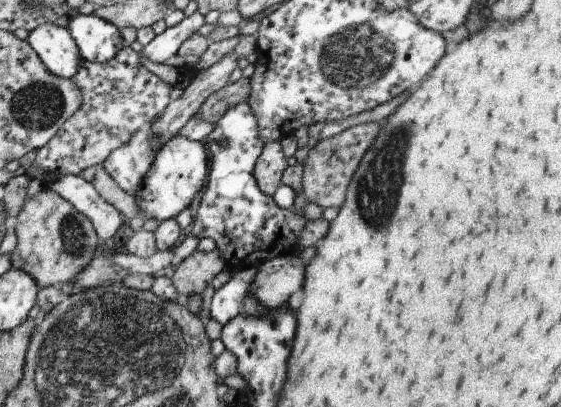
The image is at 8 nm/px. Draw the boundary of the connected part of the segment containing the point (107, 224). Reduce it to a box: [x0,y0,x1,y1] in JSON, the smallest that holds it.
[45,175,123,244]

